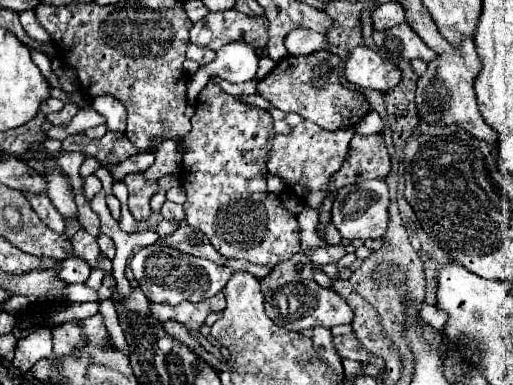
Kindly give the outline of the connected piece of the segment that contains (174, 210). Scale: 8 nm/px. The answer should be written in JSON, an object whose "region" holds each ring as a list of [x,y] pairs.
{"region":[[[164,202],[162,206],[162,216],[166,220],[176,220],[176,222],[184,222],[184,208],[180,204],[174,204],[174,202]]]}

